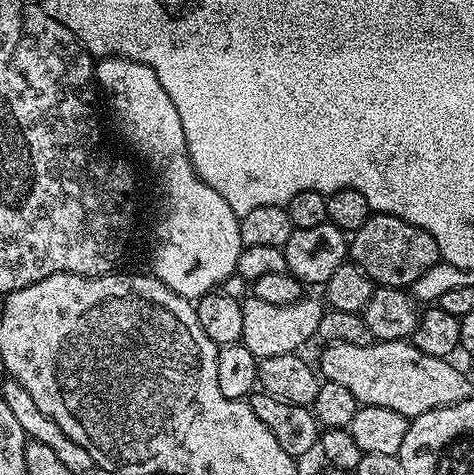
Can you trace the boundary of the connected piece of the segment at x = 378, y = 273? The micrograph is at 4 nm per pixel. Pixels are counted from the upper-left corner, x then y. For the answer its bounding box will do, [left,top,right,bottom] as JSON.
[349,213,441,289]

